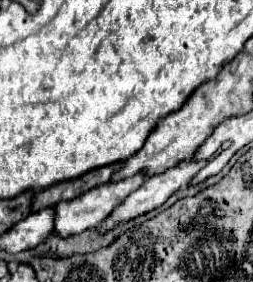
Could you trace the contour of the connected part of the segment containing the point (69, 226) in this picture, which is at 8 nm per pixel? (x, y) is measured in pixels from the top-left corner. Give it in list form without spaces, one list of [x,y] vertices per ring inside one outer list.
[[[142,176],[126,178],[118,184],[108,182],[88,190],[86,194],[80,194],[70,202],[58,202],[54,206],[54,234],[60,238],[68,238],[72,234],[96,228],[130,192],[142,186],[142,182]]]

